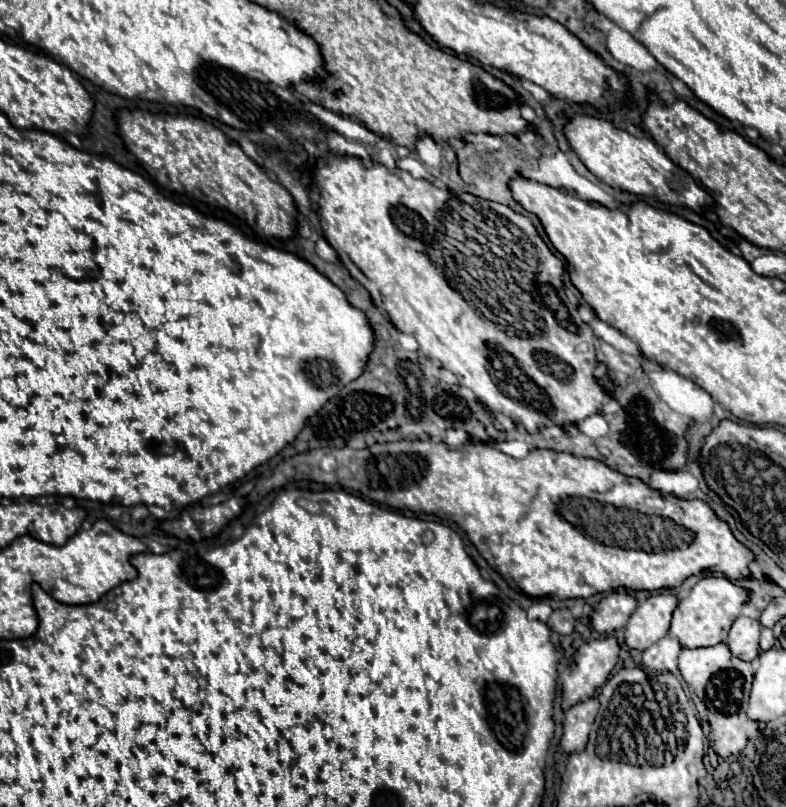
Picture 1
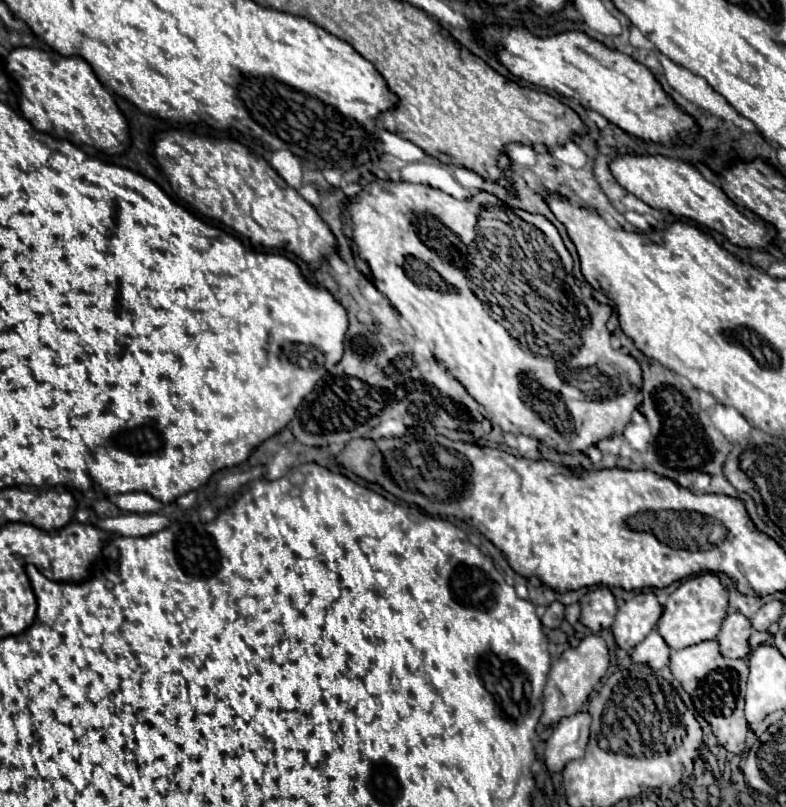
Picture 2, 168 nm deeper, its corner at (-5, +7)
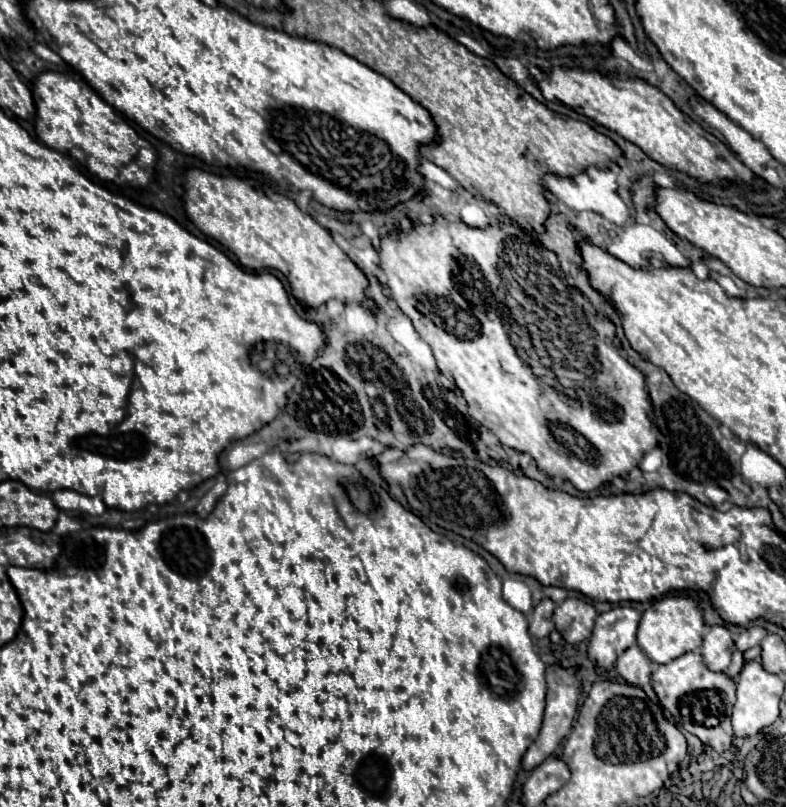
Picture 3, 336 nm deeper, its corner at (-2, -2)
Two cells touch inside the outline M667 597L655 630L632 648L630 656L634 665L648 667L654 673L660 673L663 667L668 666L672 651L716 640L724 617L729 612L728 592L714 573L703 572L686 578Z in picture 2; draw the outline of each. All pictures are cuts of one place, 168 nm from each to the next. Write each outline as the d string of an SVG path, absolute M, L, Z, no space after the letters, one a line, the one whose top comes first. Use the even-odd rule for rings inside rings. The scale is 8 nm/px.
M703 572L690 576L667 597L655 630L667 642L669 649L676 651L703 641L716 640L724 617L729 612L728 592L717 574Z
M653 630L632 648L630 657L634 665L642 665L654 673L660 673L663 667L668 666L671 653L667 642L663 641L657 630Z

